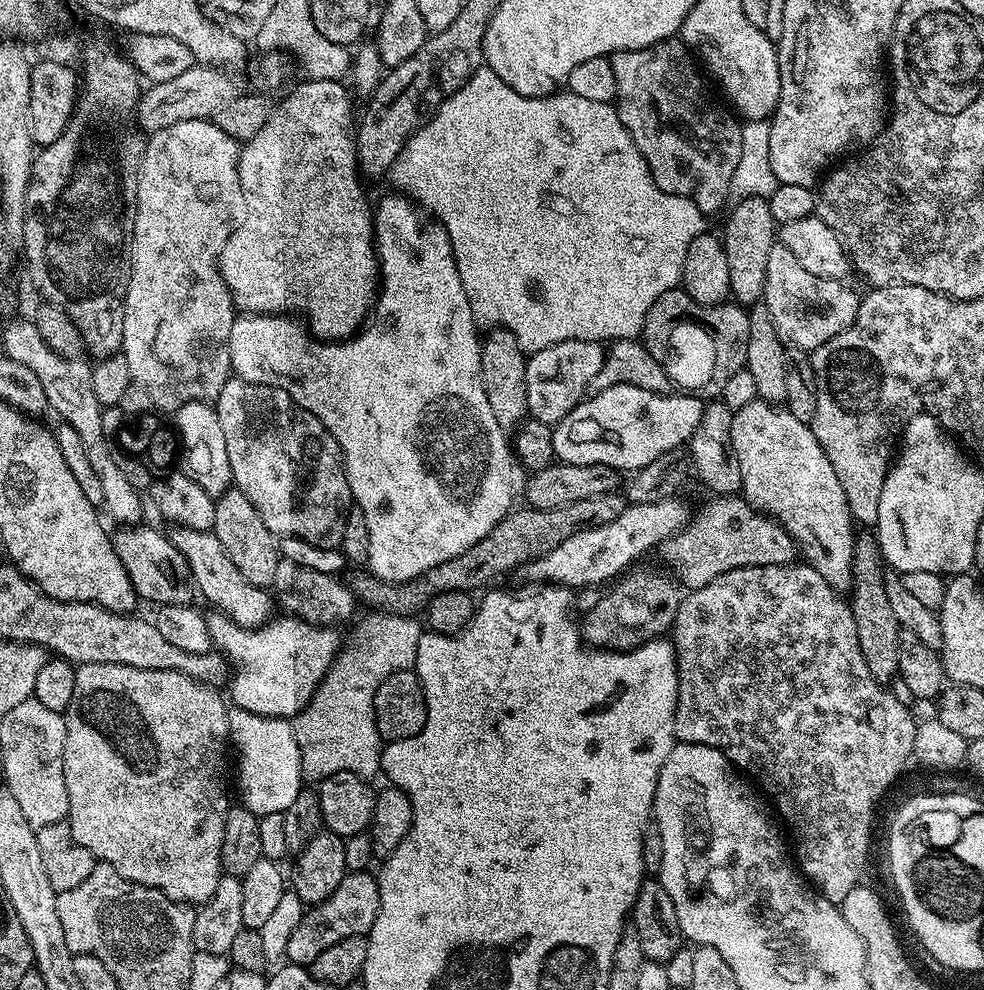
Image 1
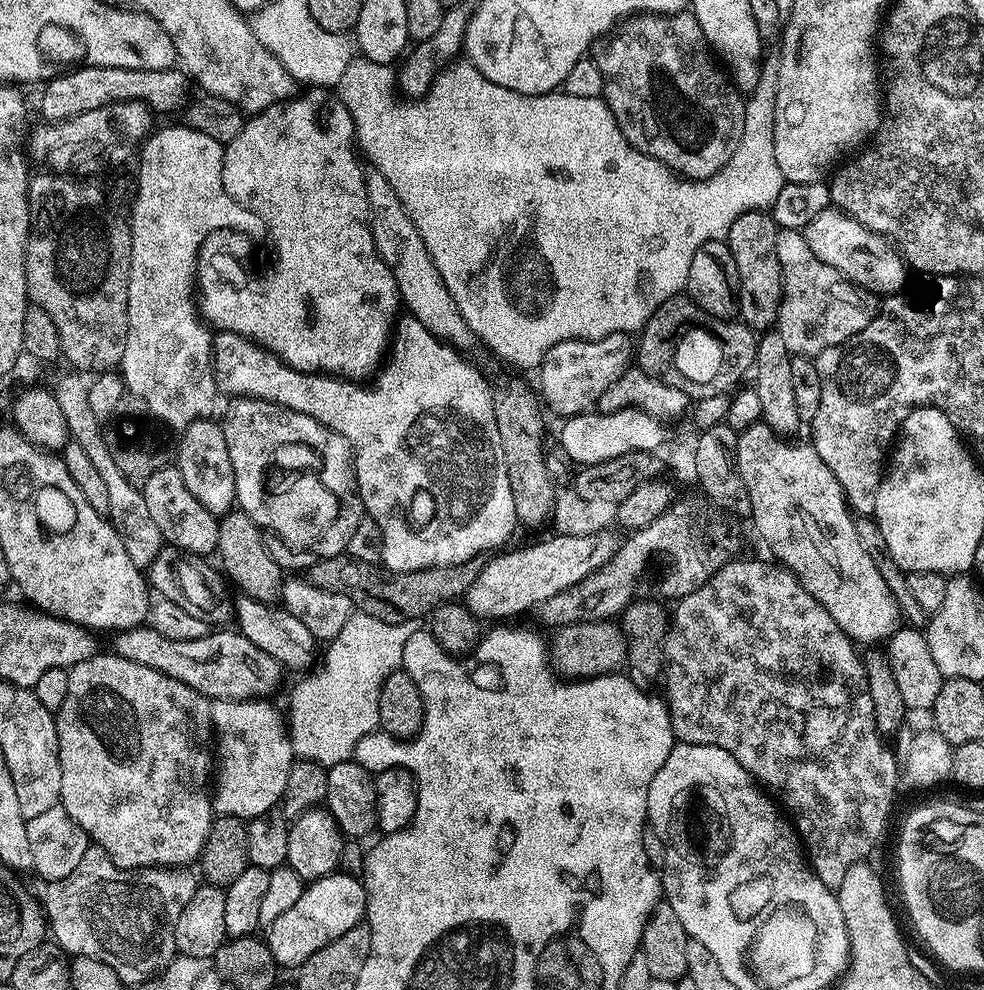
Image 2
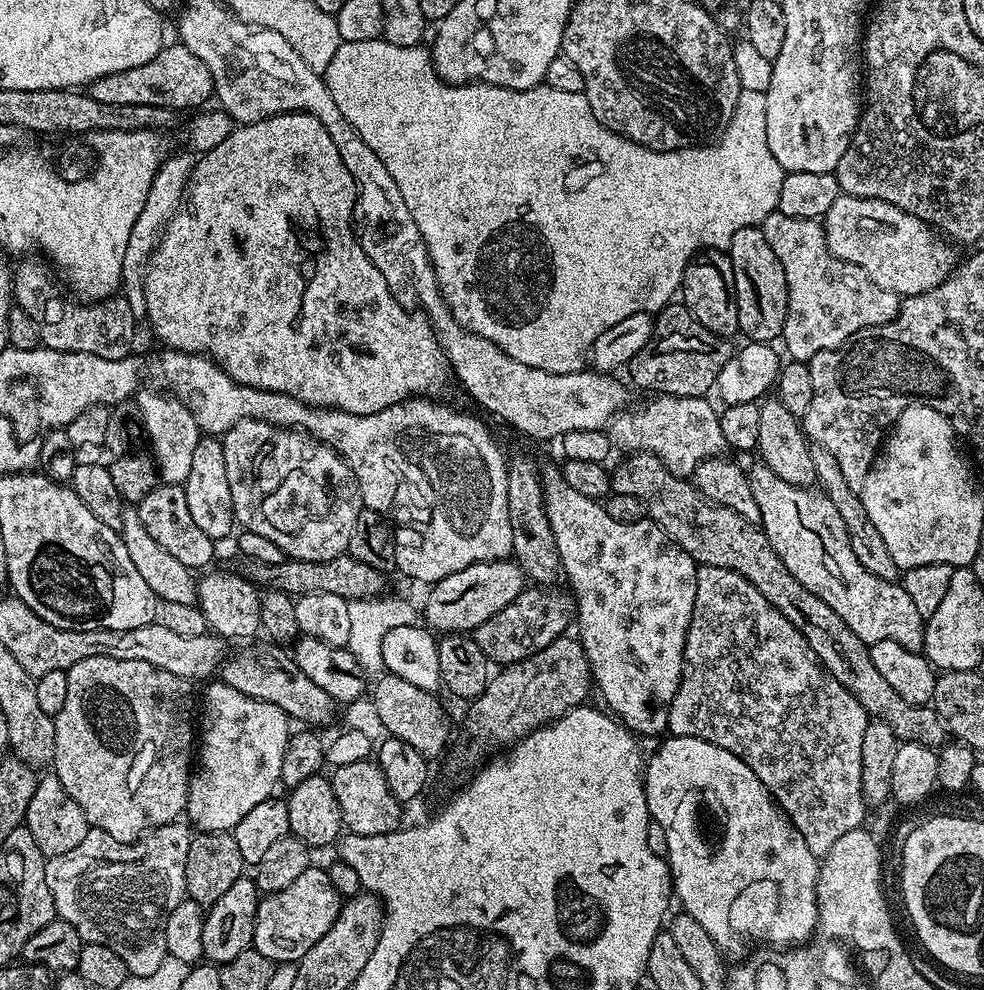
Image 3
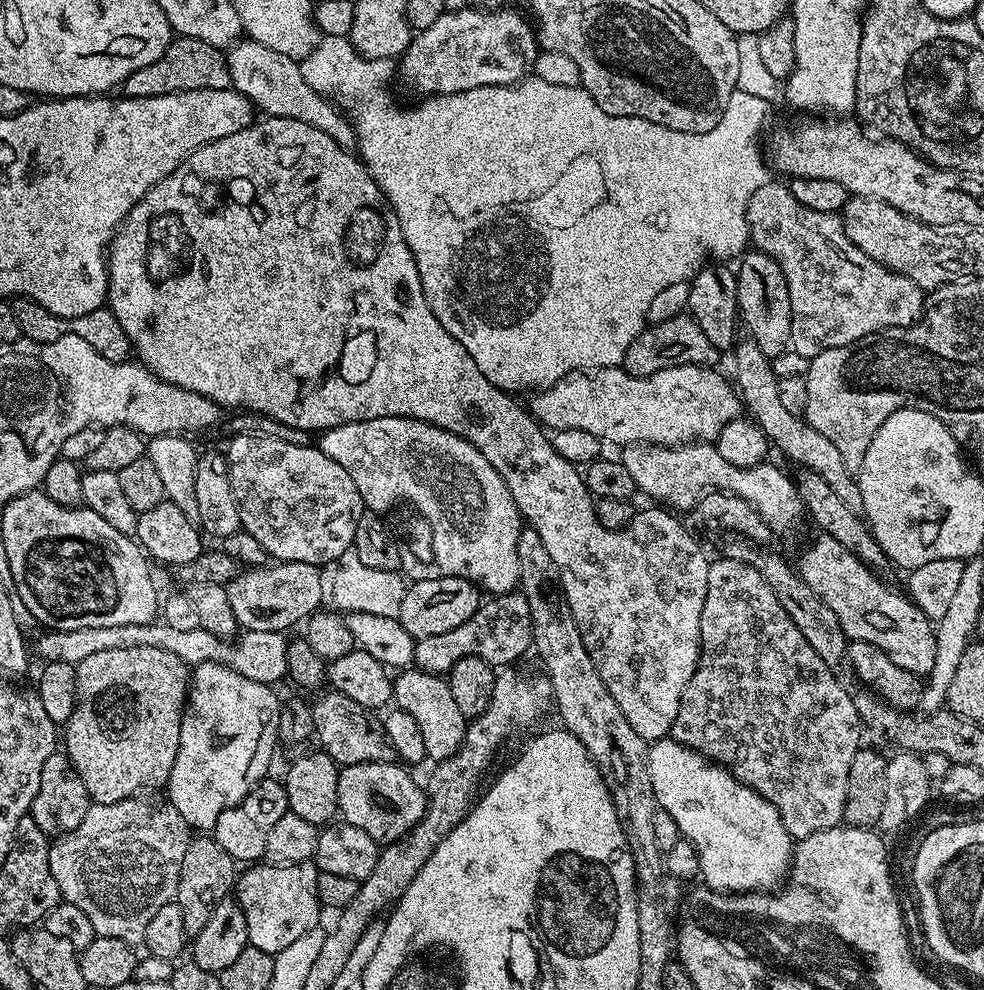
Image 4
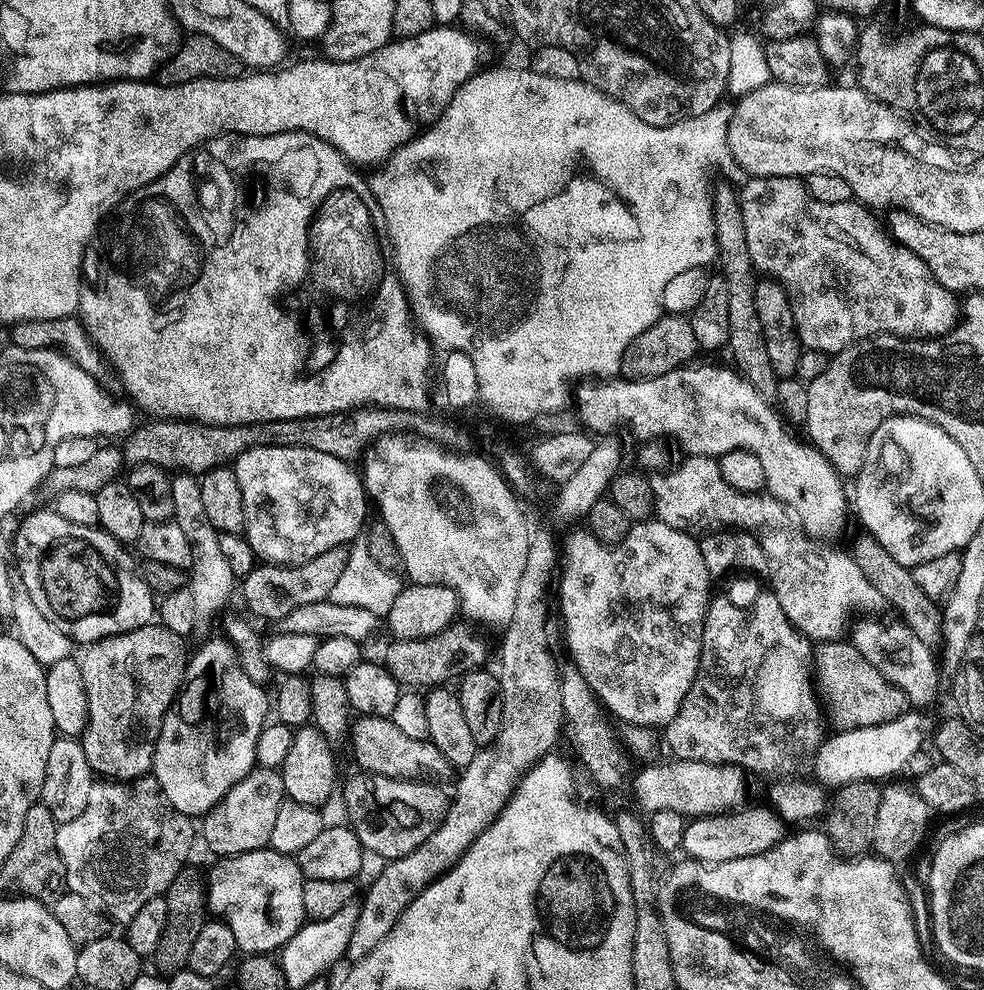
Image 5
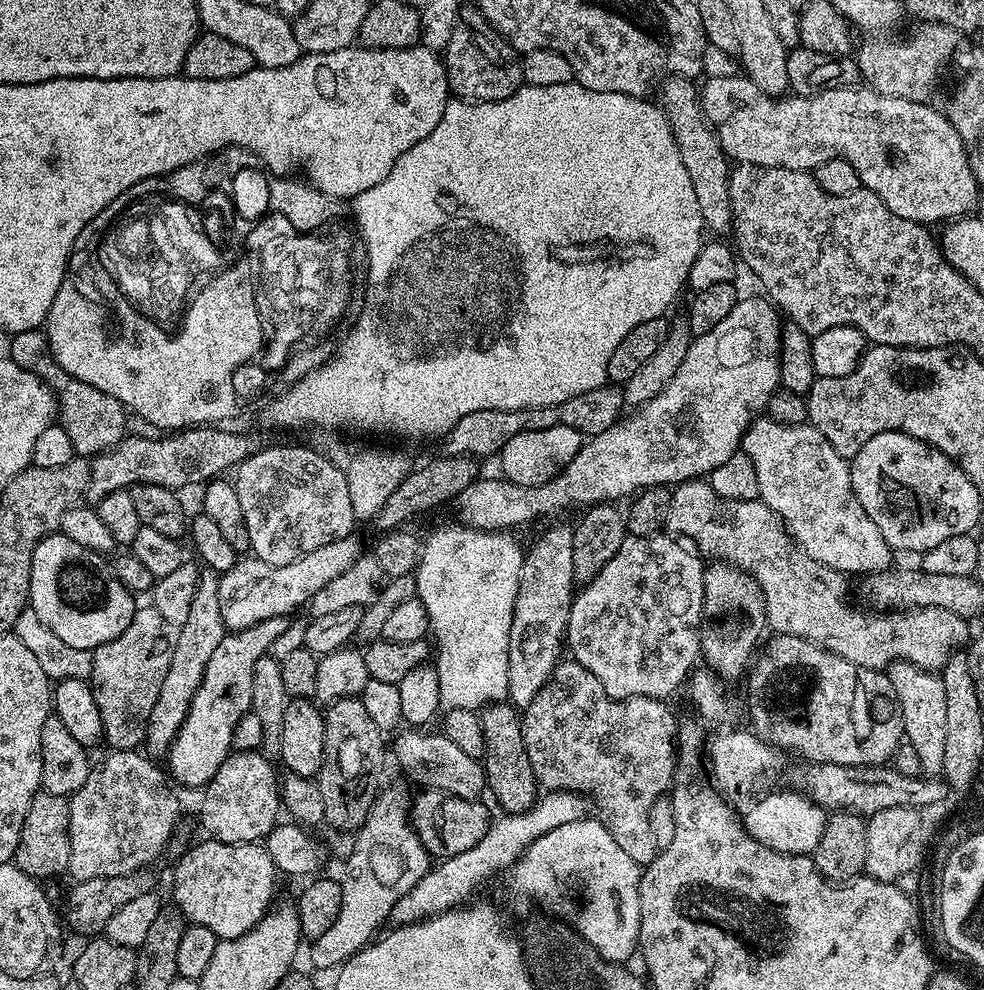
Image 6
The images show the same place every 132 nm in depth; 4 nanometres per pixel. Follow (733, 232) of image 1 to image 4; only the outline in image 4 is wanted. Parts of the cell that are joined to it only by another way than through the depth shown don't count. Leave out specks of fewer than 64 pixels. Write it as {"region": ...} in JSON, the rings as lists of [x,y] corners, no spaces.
{"region":[[[748,250],[739,257],[738,265],[735,269],[736,289],[738,290],[738,306],[742,324],[748,327],[747,335],[770,358],[780,356],[783,352],[789,351],[792,343],[792,307],[790,306],[790,290],[786,286],[786,278],[782,274],[782,266],[774,262],[765,252]]]}

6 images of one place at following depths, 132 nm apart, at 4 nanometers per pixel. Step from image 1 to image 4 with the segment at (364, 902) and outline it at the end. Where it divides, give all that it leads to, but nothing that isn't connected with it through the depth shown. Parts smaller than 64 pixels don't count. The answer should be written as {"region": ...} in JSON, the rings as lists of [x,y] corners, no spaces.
{"region":[[[256,862],[244,873],[239,873],[234,884],[234,898],[242,906],[246,916],[249,945],[270,953],[281,952],[290,942],[302,938],[310,929],[321,923],[322,905],[316,885],[317,867],[305,862],[290,866],[274,866],[267,862]]]}

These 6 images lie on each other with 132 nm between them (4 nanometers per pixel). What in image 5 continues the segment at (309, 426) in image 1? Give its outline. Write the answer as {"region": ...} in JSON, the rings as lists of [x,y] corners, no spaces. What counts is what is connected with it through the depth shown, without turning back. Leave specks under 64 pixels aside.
{"region":[[[258,446],[254,450],[246,450],[234,461],[234,471],[238,478],[238,486],[242,486],[242,506],[244,507],[244,530],[254,554],[261,561],[269,564],[305,564],[310,558],[318,558],[318,554],[326,554],[326,550],[334,550],[334,546],[348,546],[352,539],[359,537],[365,531],[366,521],[369,519],[368,508],[370,501],[364,491],[364,482],[359,471],[356,472],[347,460],[339,460],[330,454],[322,454],[322,450],[310,450],[309,448],[295,448],[294,446]]]}

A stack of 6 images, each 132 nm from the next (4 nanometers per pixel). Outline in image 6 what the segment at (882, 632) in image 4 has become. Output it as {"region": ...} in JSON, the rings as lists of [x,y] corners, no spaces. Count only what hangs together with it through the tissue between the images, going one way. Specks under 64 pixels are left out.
{"region":[[[905,660],[889,664],[886,675],[896,691],[904,723],[903,739],[917,750],[921,773],[928,778],[939,777],[946,762],[946,686],[942,686],[935,671],[919,668]]]}

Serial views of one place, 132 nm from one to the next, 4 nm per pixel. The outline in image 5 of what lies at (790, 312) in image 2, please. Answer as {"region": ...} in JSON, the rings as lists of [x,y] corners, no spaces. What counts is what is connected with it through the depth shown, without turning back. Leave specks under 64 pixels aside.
{"region":[[[754,176],[745,181],[744,189],[741,187],[738,195],[742,210],[742,226],[746,226],[746,246],[750,249],[752,265],[756,268],[757,273],[777,280],[786,290],[786,294],[790,298],[798,338],[804,348],[825,354],[835,354],[847,348],[849,344],[856,344],[859,340],[866,340],[870,336],[902,336],[905,340],[930,340],[937,336],[944,336],[956,327],[962,315],[957,293],[942,286],[942,282],[938,282],[934,278],[934,274],[930,274],[926,262],[922,262],[922,258],[918,258],[918,254],[914,254],[909,248],[899,244],[887,227],[881,221],[880,224],[876,221],[877,213],[873,209],[855,199],[846,202],[818,202],[810,194],[807,183],[798,176],[787,176],[786,178]]]}

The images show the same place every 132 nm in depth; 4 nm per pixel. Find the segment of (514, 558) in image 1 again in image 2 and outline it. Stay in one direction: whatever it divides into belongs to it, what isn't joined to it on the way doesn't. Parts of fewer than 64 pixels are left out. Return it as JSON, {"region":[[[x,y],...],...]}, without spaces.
{"region":[[[350,555],[318,558],[306,569],[306,579],[318,590],[330,590],[350,598],[353,609],[382,622],[401,624],[407,620],[423,621],[443,604],[459,601],[468,592],[484,568],[485,561],[477,558],[454,566],[434,566],[413,572],[392,572],[380,564],[362,562]]]}

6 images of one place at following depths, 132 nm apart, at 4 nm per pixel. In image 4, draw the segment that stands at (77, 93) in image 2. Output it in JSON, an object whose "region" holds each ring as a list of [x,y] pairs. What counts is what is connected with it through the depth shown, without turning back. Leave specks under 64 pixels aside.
{"region":[[[181,36],[173,39],[162,58],[150,62],[150,66],[142,66],[142,70],[134,70],[134,74],[124,80],[122,92],[134,98],[150,98],[182,90],[222,90],[231,87],[232,79],[225,53],[198,38]]]}

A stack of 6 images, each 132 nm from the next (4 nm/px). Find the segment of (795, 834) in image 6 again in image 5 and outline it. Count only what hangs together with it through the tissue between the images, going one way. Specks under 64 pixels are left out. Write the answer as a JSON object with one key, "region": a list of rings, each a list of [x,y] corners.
{"region":[[[771,806],[764,808],[741,807],[729,810],[719,816],[698,816],[688,820],[688,829],[684,831],[683,847],[688,848],[689,857],[703,860],[705,863],[750,858],[750,854],[762,854],[770,850],[786,835],[786,821]]]}

